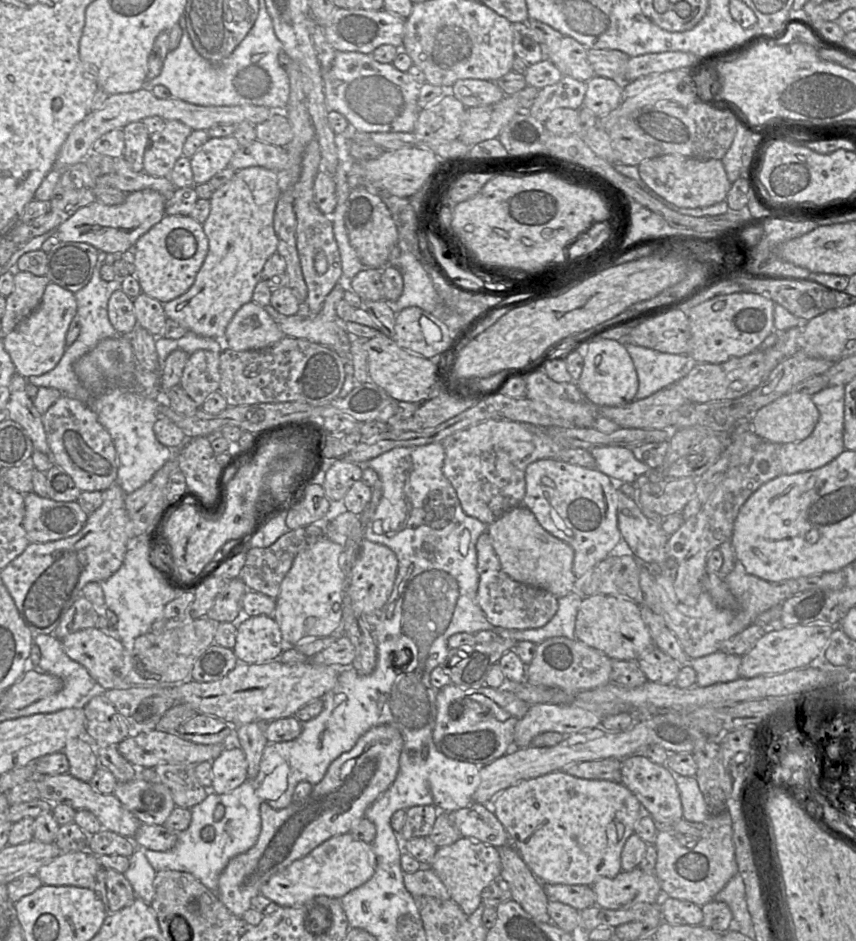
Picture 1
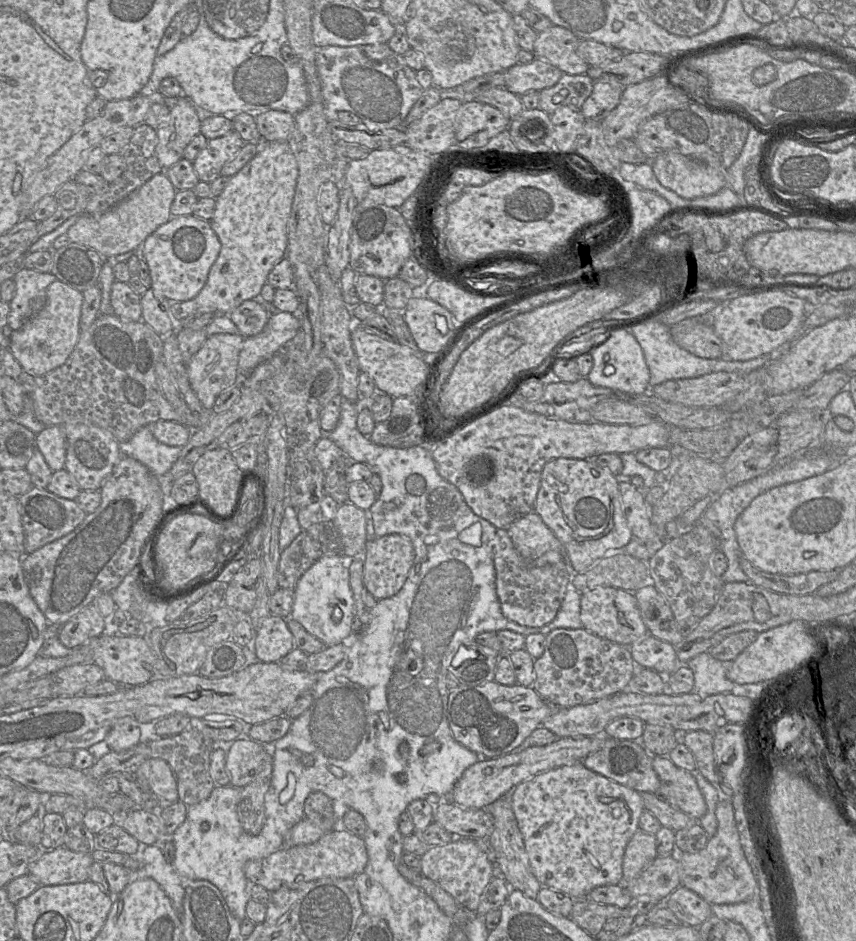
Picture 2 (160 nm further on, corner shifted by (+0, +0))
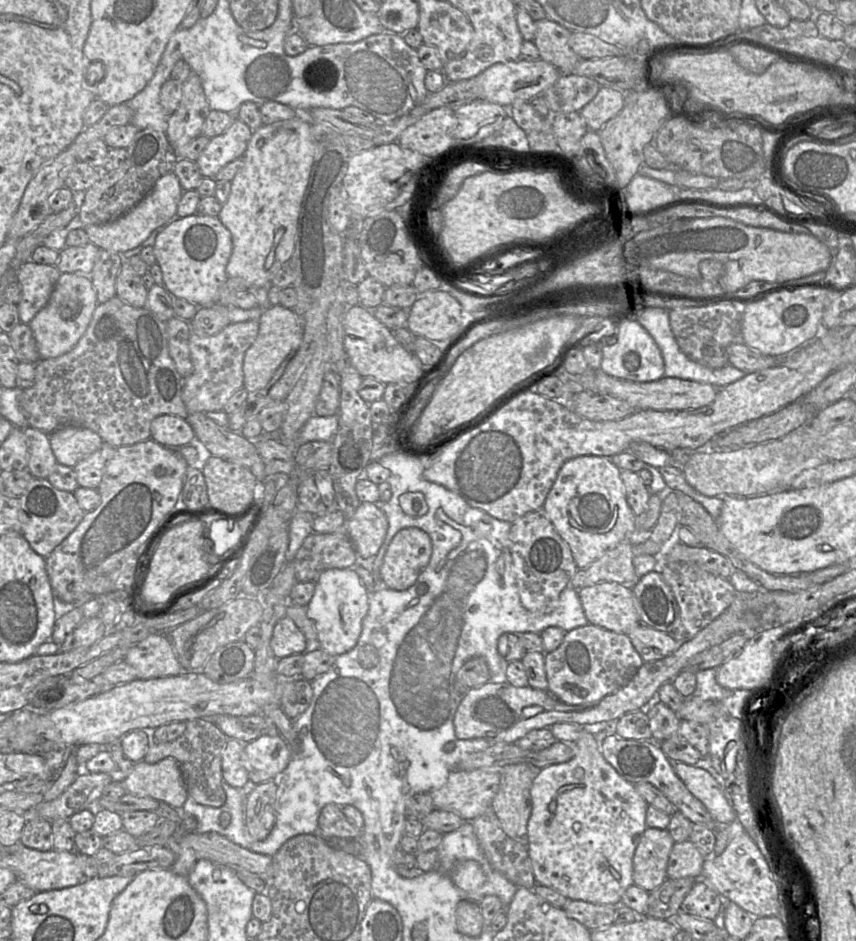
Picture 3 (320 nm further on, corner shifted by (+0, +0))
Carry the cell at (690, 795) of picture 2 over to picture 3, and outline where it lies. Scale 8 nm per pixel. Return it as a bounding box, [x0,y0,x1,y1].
[674,762,736,824]

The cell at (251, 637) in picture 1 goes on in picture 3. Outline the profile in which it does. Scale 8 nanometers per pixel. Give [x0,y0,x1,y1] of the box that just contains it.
[270,616,307,659]

